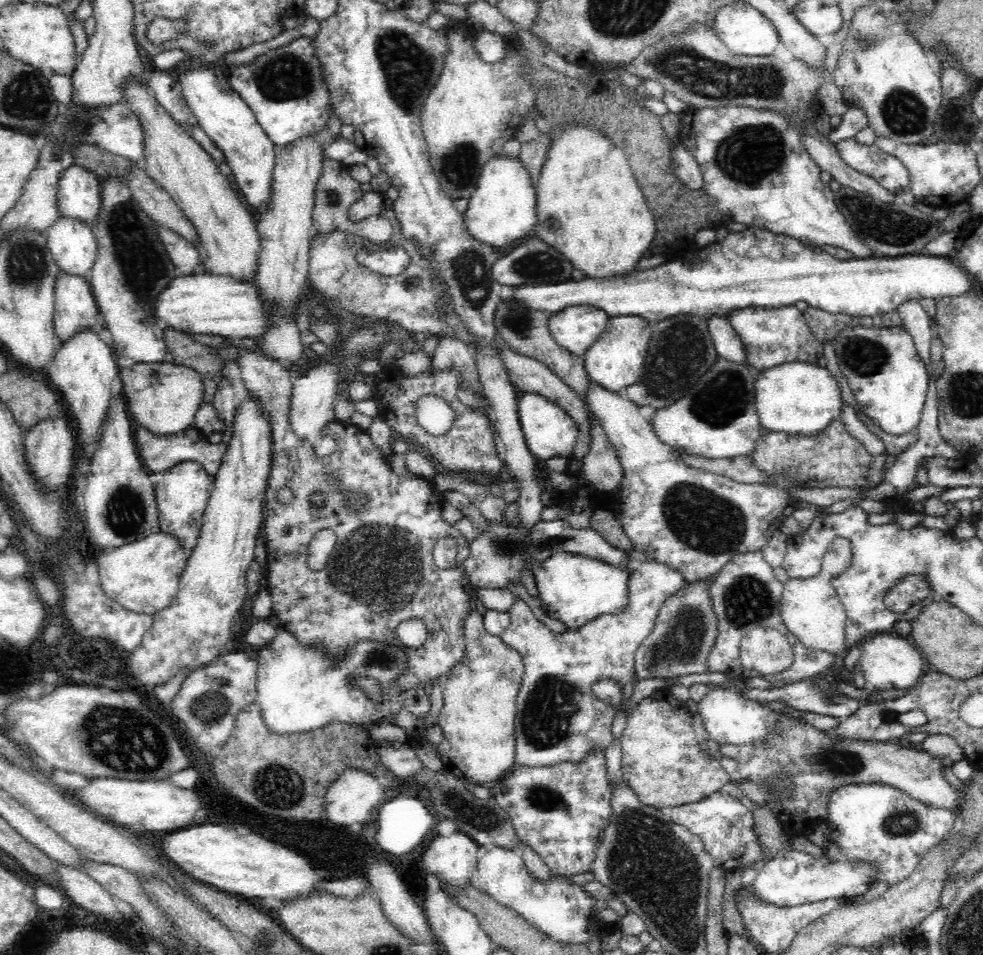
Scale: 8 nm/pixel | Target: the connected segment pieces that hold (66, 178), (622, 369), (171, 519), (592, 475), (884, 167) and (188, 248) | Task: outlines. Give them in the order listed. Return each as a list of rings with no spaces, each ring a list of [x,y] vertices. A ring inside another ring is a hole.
[[[73,164],[62,171],[57,196],[61,216],[73,216],[90,224],[97,218],[102,206],[102,179],[88,167]]]
[[[634,315],[610,317],[606,330],[584,354],[589,379],[605,387],[606,390],[614,391],[638,382],[650,342],[650,322],[645,318]]]
[[[192,460],[180,461],[170,469],[153,473],[152,476],[156,478],[154,487],[157,493],[159,530],[176,535],[191,553],[201,533],[210,490],[214,487],[213,477],[202,468],[201,463]]]
[[[584,403],[585,409],[589,411],[589,418],[592,418],[592,448],[588,456],[584,458],[585,477],[594,484],[594,489],[609,496],[615,490],[618,490],[620,480],[623,477],[623,468],[618,460],[617,452],[608,440],[604,427],[596,420],[594,411],[590,409],[588,403]]]
[[[852,137],[839,142],[836,148],[842,160],[852,169],[876,179],[899,200],[898,189],[909,187],[910,177],[905,164],[895,156],[882,152],[875,144],[864,146]]]
[[[164,227],[158,228],[158,235],[165,244],[170,260],[178,268],[178,273],[186,276],[199,275],[198,266],[202,264],[202,256],[197,246],[182,236]]]

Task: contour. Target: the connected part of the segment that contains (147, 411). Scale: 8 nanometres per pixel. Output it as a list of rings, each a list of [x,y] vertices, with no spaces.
[[[164,359],[162,362],[136,362],[132,366],[120,369],[117,380],[123,385],[129,414],[133,415],[136,426],[143,426],[156,436],[172,436],[192,426],[198,407],[204,402],[204,377],[196,367],[185,366],[184,363],[168,363]]]

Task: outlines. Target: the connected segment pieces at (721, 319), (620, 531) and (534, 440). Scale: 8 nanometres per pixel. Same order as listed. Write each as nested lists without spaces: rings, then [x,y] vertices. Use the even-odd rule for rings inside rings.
[[[712,314],[706,318],[716,353],[730,362],[746,362],[746,354],[739,335],[736,334],[728,315]]]
[[[610,507],[594,509],[589,528],[598,531],[610,546],[616,546],[624,551],[633,550],[632,539],[629,538],[624,525]]]
[[[527,391],[518,396],[517,407],[526,446],[541,463],[553,456],[563,456],[570,459],[580,429],[576,421],[561,406],[546,398],[545,395]]]

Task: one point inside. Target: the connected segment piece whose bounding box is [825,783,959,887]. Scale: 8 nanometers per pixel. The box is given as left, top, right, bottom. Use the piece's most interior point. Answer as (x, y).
(876, 821)

